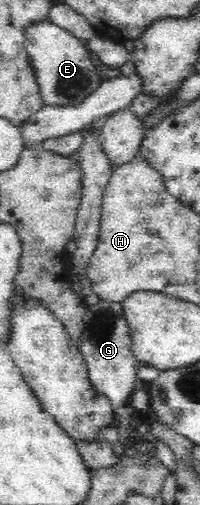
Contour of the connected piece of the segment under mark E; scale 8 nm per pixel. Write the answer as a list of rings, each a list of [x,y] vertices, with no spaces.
[[[47,20],[30,23],[24,30],[26,50],[45,104],[77,105],[102,84],[84,40]]]

